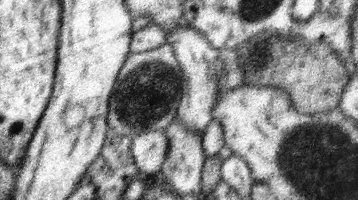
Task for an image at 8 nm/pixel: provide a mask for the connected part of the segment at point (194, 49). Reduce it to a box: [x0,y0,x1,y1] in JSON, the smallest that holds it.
[166,21,243,134]

